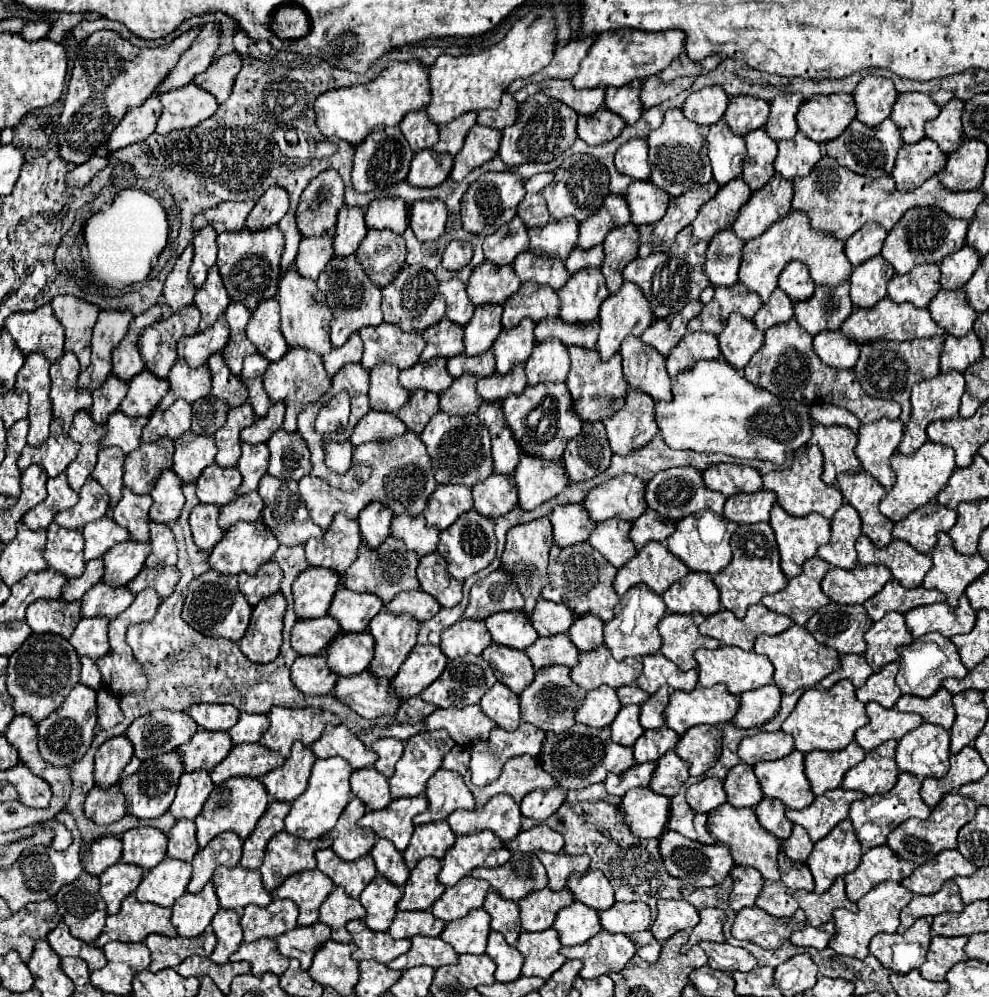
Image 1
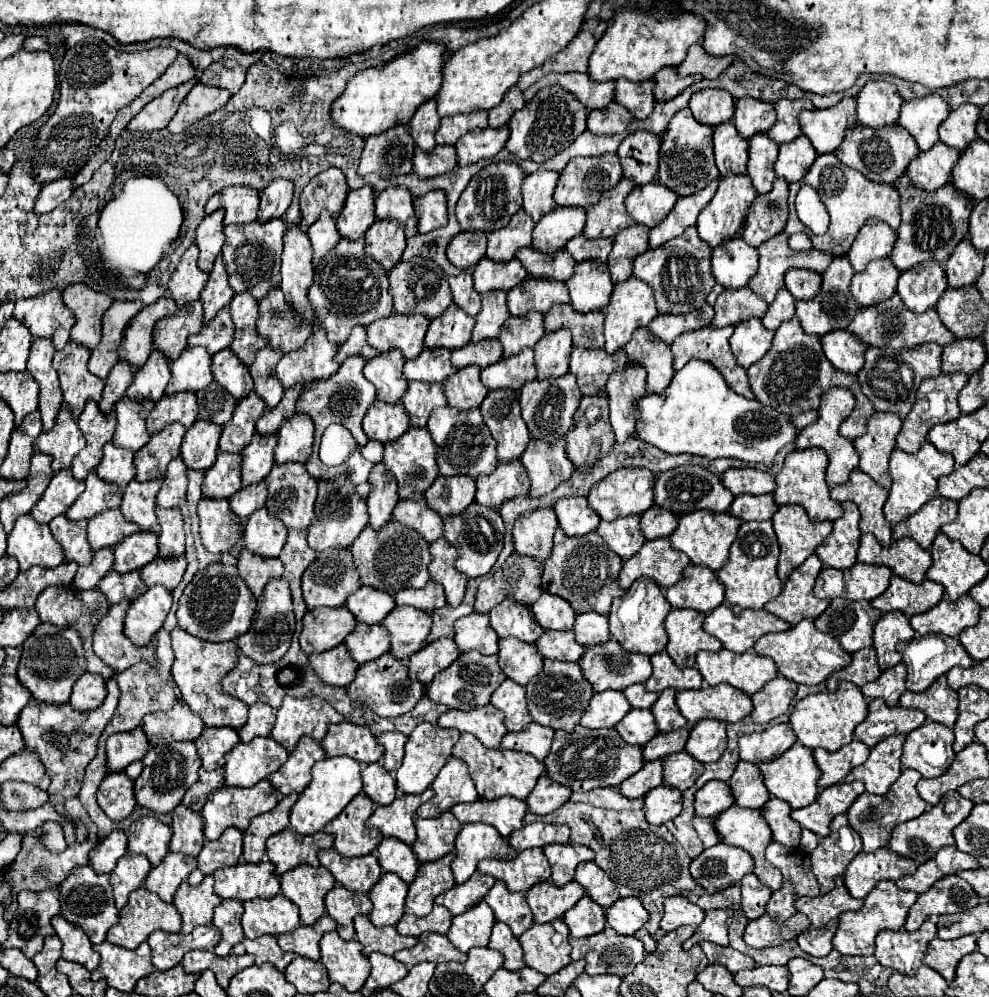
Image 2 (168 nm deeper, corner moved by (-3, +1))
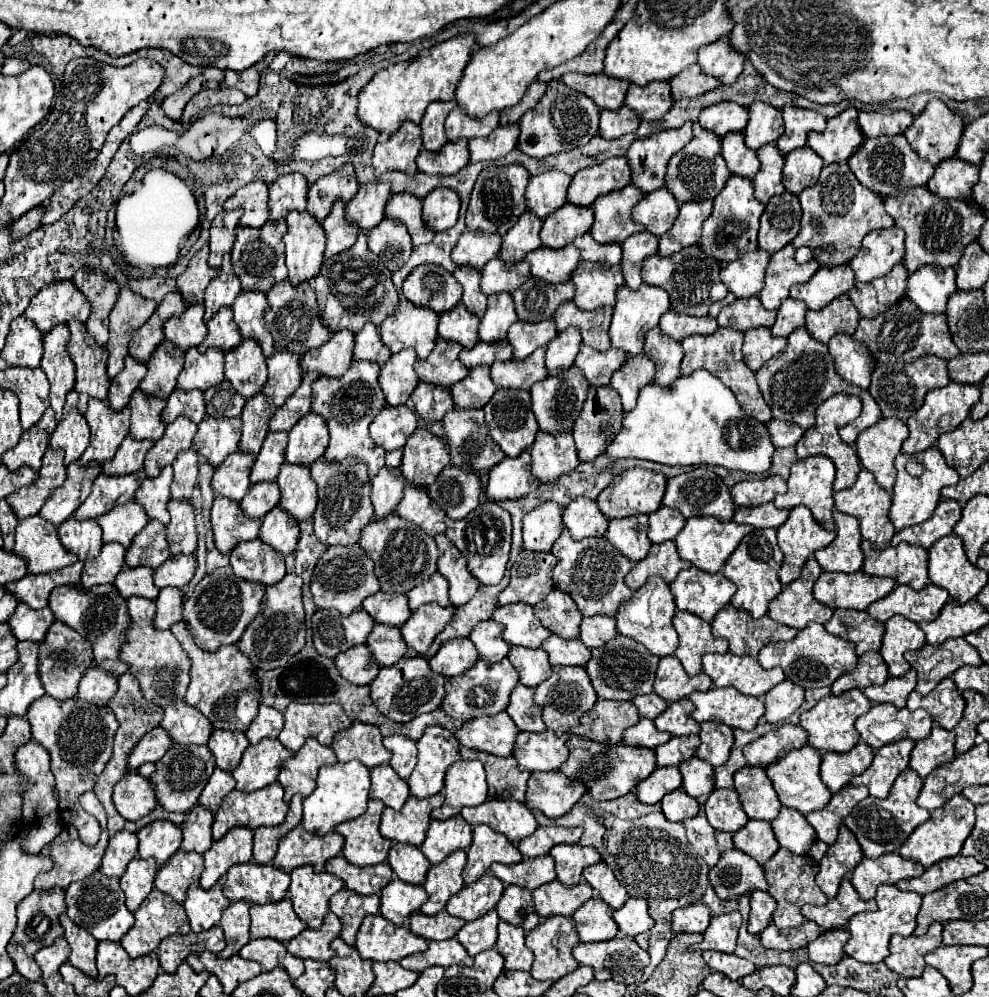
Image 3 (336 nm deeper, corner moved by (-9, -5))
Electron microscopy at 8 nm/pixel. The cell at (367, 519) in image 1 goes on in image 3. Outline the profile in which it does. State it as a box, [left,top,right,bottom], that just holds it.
[372,468,404,518]

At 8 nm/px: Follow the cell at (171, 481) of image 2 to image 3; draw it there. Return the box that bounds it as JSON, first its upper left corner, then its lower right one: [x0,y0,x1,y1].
[172,448,198,500]

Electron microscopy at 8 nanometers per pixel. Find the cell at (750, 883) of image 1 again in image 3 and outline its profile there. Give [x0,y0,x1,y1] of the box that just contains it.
[750,890,776,934]

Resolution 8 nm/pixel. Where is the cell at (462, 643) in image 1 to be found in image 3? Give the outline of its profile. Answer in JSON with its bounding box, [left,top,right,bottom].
[470,620,510,664]

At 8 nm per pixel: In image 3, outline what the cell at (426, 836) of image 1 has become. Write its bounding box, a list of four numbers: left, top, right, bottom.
[420,816,472,864]

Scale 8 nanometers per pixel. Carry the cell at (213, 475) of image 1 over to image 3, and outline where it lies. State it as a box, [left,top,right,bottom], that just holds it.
[212,452,256,502]

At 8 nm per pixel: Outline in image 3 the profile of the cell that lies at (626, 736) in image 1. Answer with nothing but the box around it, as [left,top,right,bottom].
[622,718,672,750]

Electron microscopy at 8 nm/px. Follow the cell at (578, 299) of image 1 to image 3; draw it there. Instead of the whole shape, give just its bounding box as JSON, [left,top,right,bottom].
[572,260,624,310]

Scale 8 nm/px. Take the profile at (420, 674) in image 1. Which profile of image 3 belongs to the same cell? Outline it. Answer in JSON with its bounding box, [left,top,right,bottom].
[430,638,478,676]

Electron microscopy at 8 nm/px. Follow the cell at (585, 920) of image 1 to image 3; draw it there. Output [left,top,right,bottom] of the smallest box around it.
[572,898,618,942]

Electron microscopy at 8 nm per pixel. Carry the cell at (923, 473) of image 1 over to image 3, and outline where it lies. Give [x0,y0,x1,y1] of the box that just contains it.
[890,448,960,530]

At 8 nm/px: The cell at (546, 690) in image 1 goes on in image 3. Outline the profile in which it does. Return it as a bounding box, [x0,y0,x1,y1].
[534,666,598,736]

